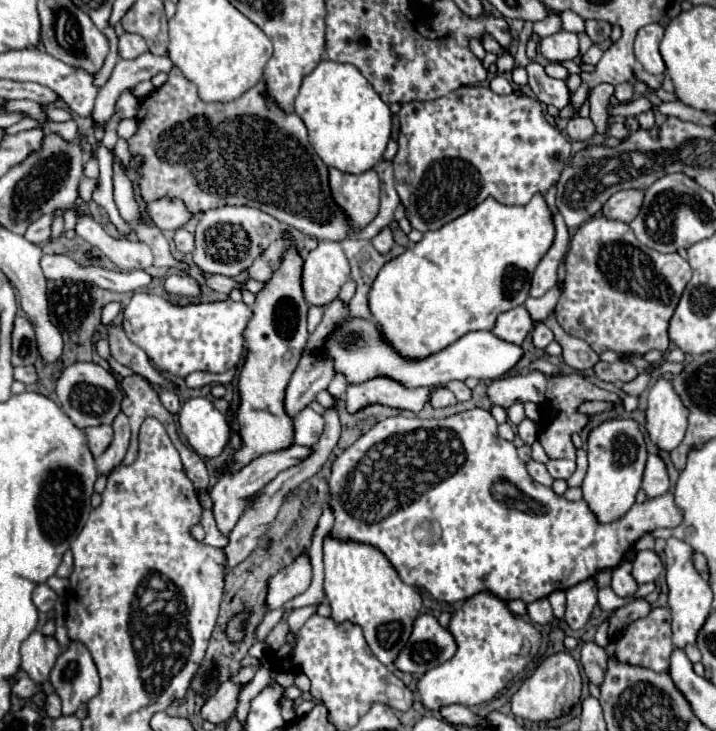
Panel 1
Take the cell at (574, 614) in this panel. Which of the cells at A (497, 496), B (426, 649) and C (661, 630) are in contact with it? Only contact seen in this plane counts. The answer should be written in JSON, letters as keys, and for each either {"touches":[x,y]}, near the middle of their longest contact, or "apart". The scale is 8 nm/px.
{"A":{"touches":[578,583]},"B":"apart","C":"apart"}

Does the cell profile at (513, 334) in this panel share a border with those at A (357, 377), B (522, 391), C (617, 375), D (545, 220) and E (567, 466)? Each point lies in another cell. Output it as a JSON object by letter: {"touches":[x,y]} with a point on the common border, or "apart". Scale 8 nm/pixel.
{"A":{"touches":[504,339]},"B":"apart","C":"apart","D":{"touches":[504,311]},"E":"apart"}

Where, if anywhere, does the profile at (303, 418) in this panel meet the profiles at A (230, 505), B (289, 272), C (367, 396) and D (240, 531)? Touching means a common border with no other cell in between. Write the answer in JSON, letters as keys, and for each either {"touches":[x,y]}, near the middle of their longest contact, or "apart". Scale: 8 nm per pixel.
{"A":{"touches":[301,445]},"B":{"touches":[293,430]},"C":"apart","D":{"touches":[321,432]}}

